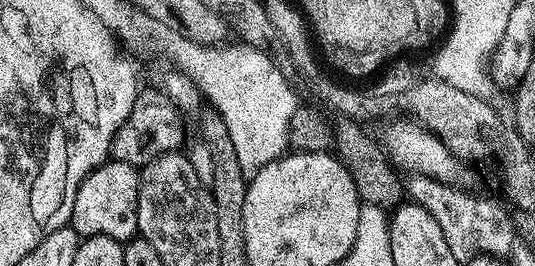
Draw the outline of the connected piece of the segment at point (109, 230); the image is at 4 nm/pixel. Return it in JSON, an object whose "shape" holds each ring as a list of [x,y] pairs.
{"shape":[[[109,160],[82,180],[74,196],[71,227],[81,236],[97,234],[117,238],[122,244],[138,234],[138,188],[140,170],[129,162]]]}

